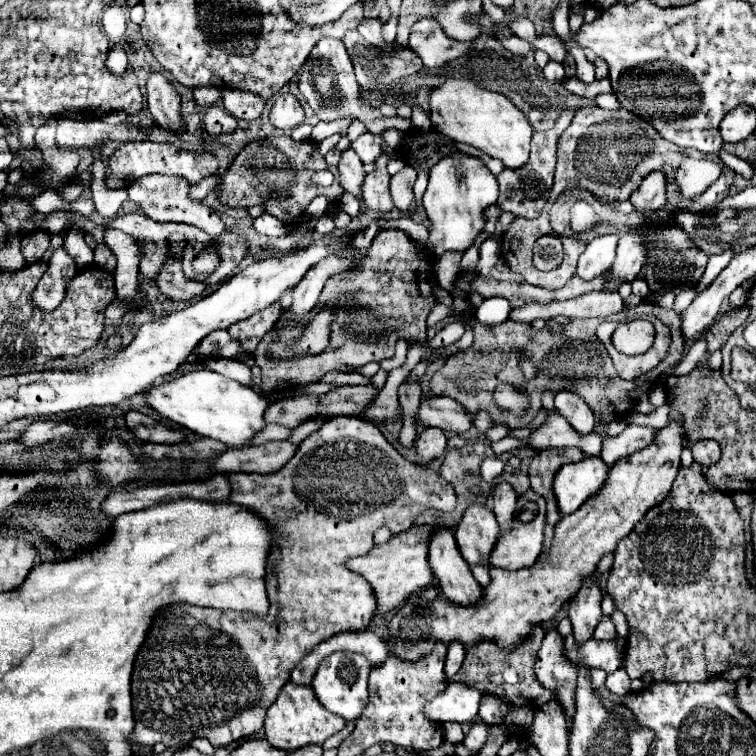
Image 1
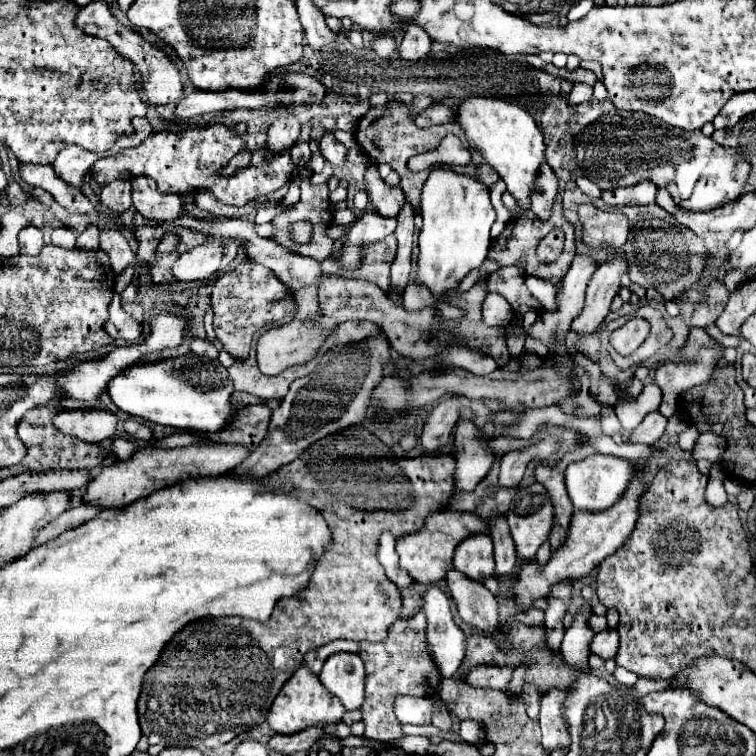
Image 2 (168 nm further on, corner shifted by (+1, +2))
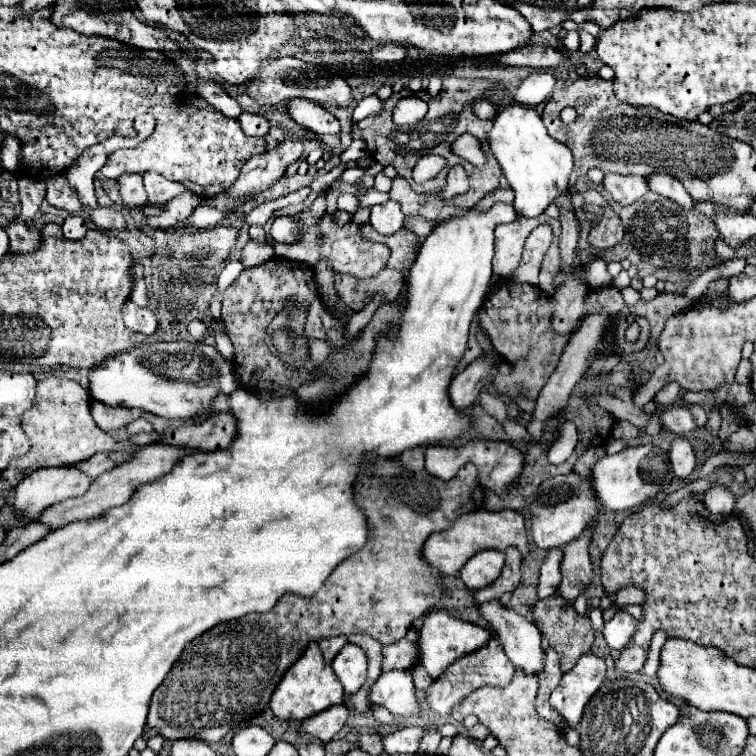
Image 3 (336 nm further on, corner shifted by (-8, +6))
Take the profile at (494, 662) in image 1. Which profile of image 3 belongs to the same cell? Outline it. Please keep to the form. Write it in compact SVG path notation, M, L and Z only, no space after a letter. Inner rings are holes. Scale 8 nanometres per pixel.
M550 596L546 600L538 600L532 608L530 608L530 614L532 614L532 622L538 626L538 630L548 638L550 642L550 648L554 648L560 656L560 668L562 672L568 672L574 668L574 664L578 662L580 656L588 654L590 648L592 648L592 642L594 642L594 632L592 632L592 626L590 626L590 620L586 616L578 616L574 612L574 606L564 602L564 598L560 596Z

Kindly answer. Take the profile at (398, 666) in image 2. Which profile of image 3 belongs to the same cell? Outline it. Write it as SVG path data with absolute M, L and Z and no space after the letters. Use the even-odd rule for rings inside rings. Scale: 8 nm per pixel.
M410 628L400 642L382 648L382 672L410 670L418 664L418 658L420 658L418 630Z

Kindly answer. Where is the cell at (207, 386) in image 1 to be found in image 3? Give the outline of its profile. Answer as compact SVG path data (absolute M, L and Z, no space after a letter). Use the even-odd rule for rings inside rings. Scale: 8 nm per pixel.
M156 342L116 354L106 362L108 364L90 374L90 390L94 400L108 406L140 408L164 420L194 422L198 416L212 412L210 402L220 392L232 394L232 390L238 386L232 364L222 360L214 346L200 342L194 342L184 352L172 354L168 354L168 342Z

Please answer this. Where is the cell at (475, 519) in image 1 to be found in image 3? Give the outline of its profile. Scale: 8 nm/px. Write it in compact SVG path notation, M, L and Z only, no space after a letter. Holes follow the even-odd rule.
M482 550L474 554L460 570L460 578L470 590L492 584L504 566L504 554L500 550Z

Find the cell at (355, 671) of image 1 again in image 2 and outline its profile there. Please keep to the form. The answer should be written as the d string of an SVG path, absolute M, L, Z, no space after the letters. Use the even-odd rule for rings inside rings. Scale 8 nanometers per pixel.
M337 652L331 658L327 658L321 674L321 684L335 694L347 710L357 710L363 704L365 690L365 670L359 654L349 652Z

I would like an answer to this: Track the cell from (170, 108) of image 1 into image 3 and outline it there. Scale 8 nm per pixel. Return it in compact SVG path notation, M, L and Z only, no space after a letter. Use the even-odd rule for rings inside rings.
M132 18L132 24L126 26L126 28L132 28L132 36L108 36L108 38L118 38L120 42L134 46L134 48L140 48L140 50L158 50L158 52L164 52L164 54L168 50L180 52L180 46L176 42L172 42L162 28L142 24L136 18Z

